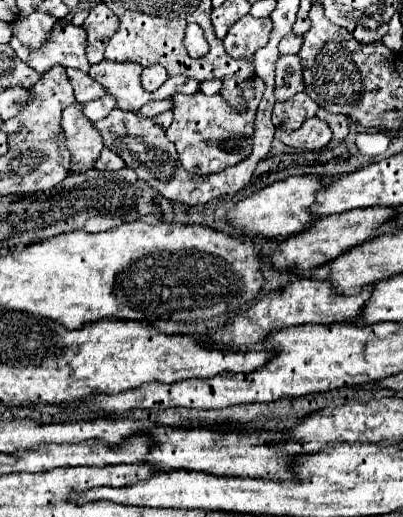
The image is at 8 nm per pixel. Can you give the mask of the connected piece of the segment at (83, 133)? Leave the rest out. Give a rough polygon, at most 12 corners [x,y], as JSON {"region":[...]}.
{"region":[[81,102],[63,112],[71,172],[93,168],[103,150],[101,134]]}

